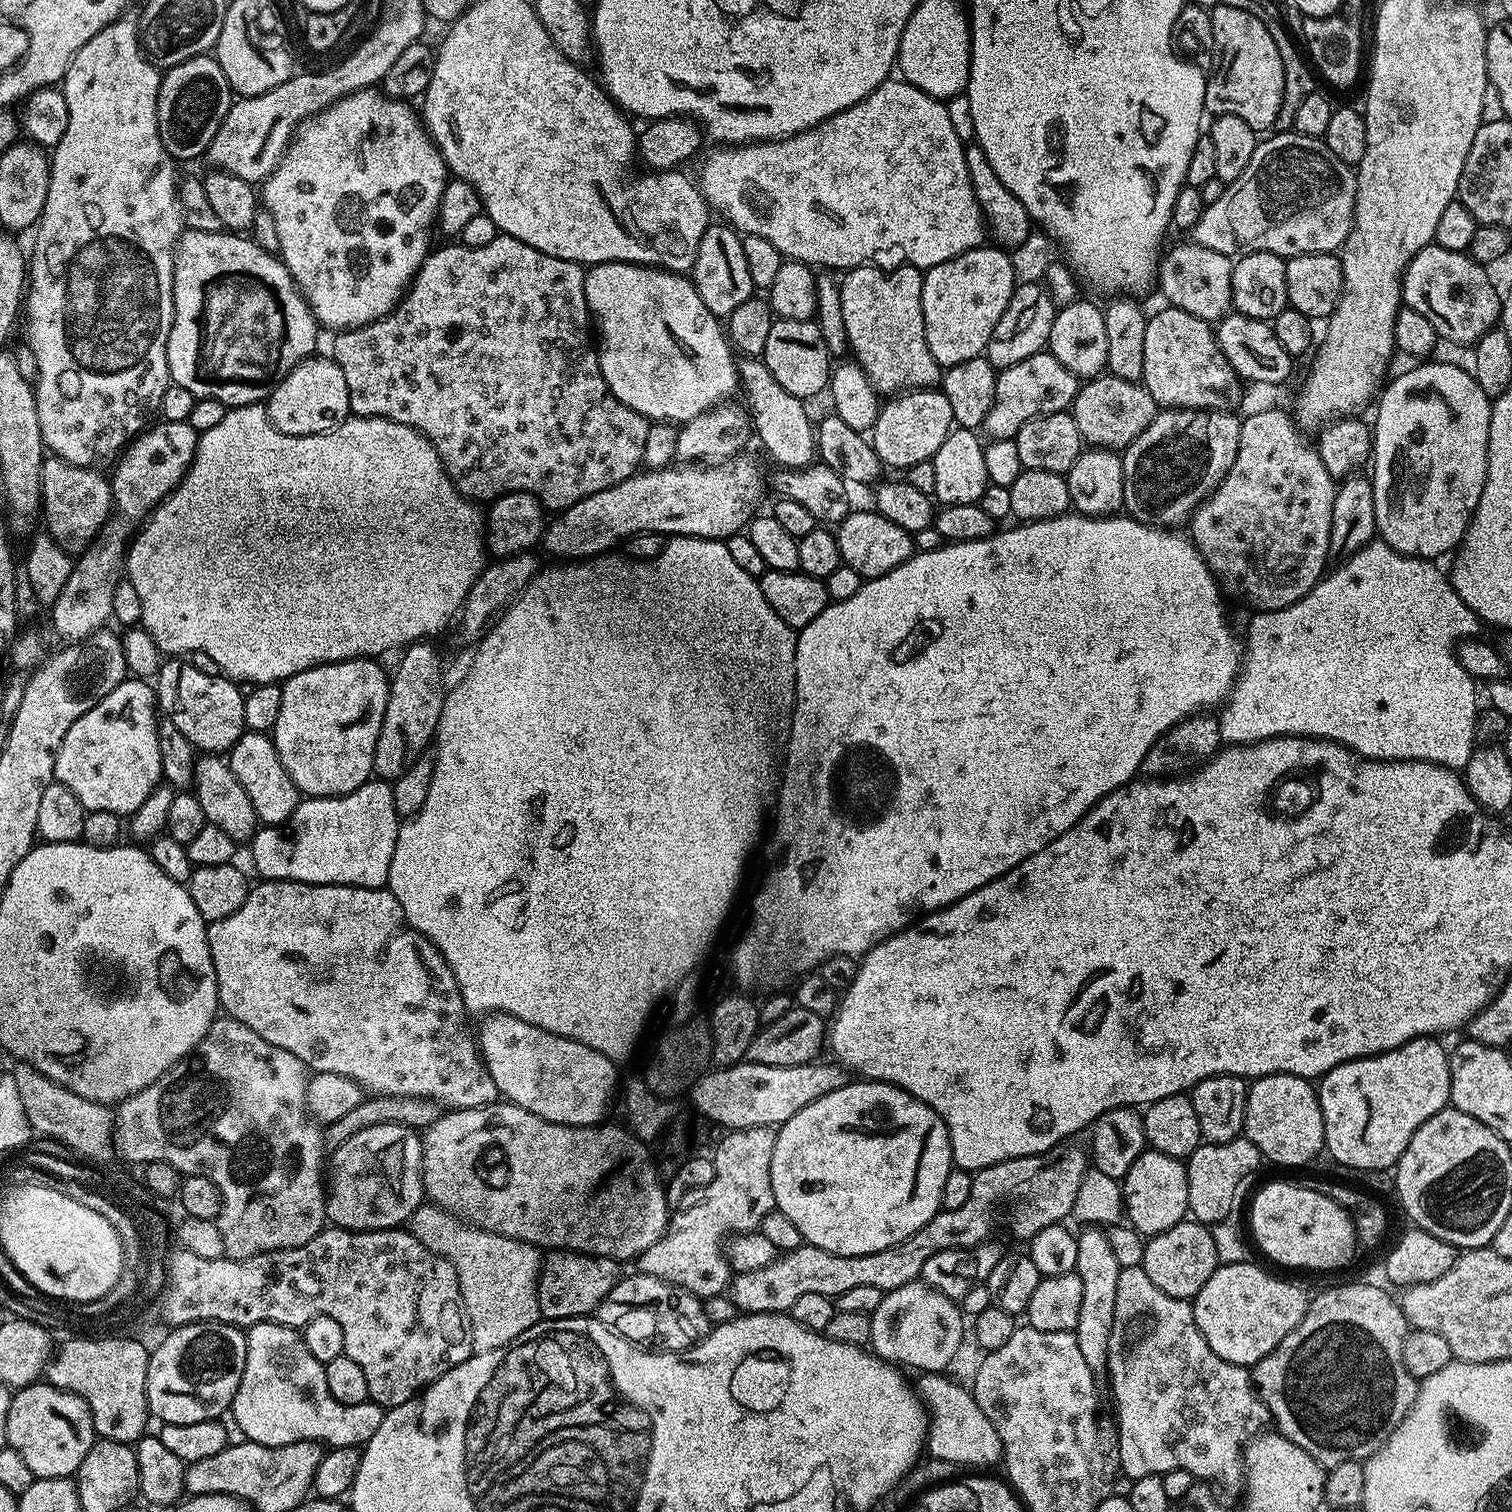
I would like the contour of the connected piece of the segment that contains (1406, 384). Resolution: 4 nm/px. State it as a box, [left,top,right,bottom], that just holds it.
[1370,362,1493,561]

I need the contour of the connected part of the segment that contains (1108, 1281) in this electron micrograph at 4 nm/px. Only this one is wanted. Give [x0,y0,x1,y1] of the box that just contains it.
[1074,1227,1121,1374]

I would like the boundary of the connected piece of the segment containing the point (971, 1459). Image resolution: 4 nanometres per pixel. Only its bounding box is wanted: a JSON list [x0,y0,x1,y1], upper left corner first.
[918,1374,1004,1468]

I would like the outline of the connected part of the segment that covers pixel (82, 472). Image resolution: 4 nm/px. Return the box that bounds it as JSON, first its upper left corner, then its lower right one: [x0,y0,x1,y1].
[38,454,114,554]

